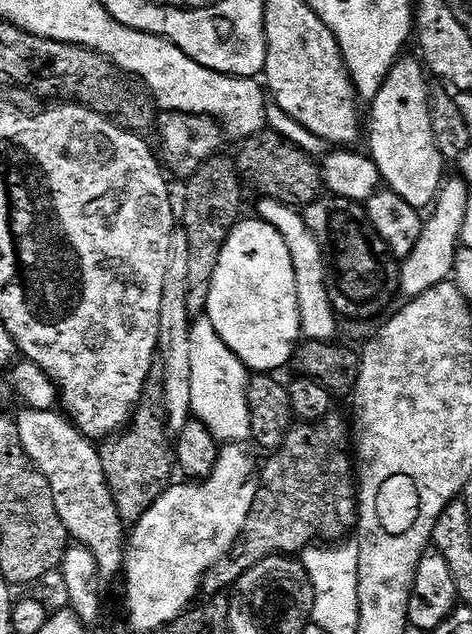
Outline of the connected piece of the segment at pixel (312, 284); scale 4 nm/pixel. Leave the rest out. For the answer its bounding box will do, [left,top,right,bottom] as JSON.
[256,199,339,341]

